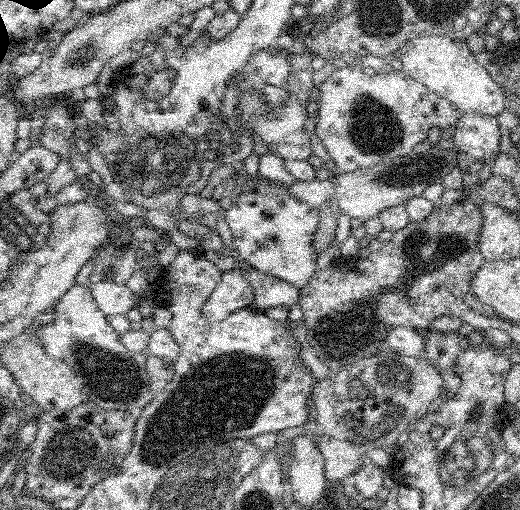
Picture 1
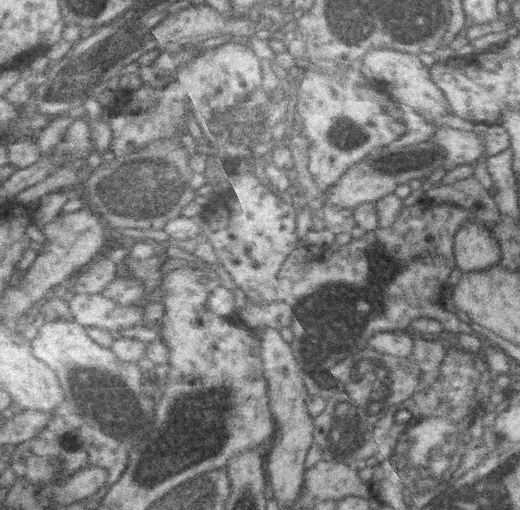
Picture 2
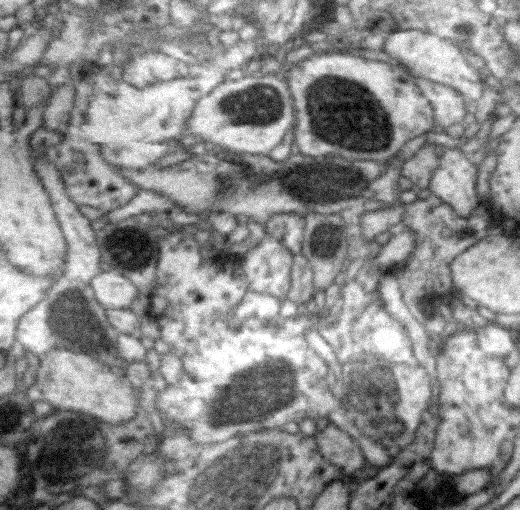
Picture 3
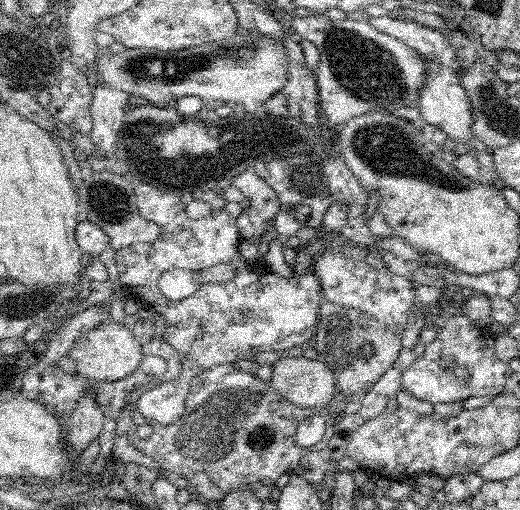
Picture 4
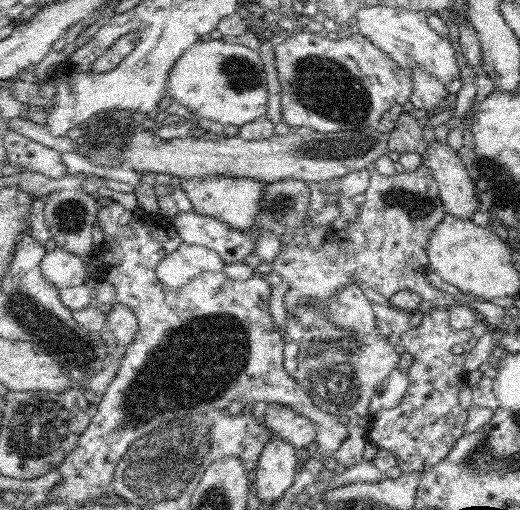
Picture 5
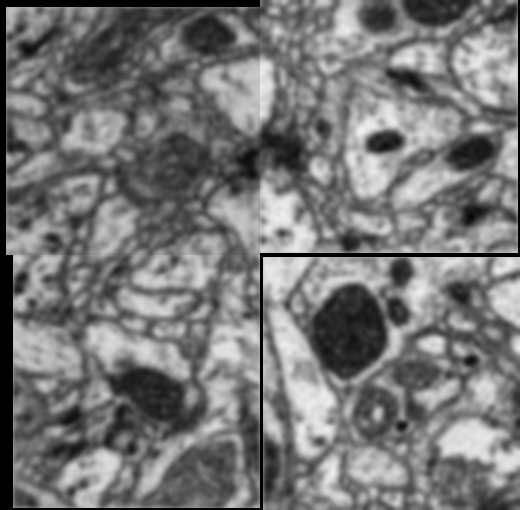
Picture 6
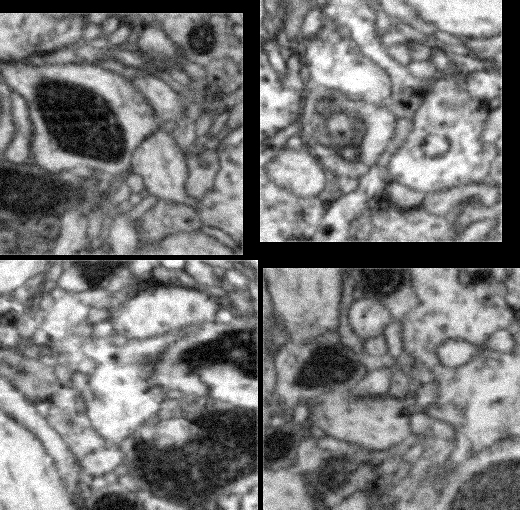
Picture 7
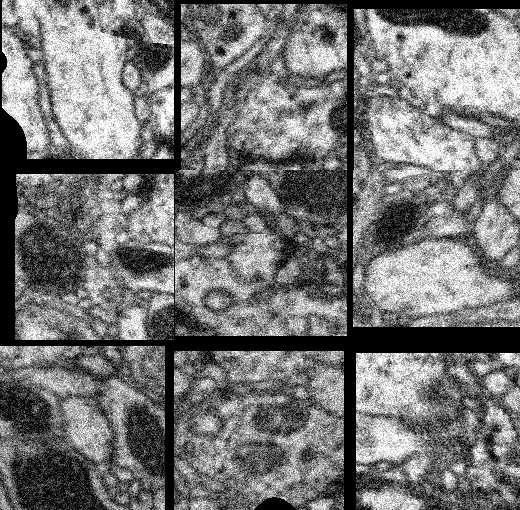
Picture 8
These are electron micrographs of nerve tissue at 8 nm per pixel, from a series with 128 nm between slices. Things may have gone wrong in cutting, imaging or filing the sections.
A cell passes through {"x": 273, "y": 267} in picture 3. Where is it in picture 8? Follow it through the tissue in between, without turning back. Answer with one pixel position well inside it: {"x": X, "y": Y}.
{"x": 258, "y": 191}

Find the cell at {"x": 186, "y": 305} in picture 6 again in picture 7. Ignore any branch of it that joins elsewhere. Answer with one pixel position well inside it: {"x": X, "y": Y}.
{"x": 368, "y": 318}

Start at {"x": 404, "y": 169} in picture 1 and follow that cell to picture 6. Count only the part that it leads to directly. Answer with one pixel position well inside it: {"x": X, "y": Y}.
{"x": 473, "y": 155}

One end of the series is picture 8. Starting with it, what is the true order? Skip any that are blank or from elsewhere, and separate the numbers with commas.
8, 4, 7, 3, 5, 1, 2, 6

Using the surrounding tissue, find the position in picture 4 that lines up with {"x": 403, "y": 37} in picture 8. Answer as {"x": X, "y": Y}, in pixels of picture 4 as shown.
{"x": 383, "y": 192}

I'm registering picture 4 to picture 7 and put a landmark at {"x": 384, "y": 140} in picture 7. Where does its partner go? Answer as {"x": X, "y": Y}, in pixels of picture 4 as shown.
{"x": 396, "y": 360}

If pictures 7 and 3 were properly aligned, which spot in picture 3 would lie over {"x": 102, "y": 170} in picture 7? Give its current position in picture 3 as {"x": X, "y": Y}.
{"x": 364, "y": 159}

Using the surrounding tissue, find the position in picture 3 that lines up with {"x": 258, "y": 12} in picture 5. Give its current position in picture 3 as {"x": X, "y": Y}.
{"x": 282, "y": 46}

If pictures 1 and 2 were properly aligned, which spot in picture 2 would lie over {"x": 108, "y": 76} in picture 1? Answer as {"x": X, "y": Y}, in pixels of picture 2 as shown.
{"x": 97, "y": 100}

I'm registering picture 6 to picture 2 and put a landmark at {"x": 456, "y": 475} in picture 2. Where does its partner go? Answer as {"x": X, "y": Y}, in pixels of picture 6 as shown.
{"x": 500, "y": 482}

